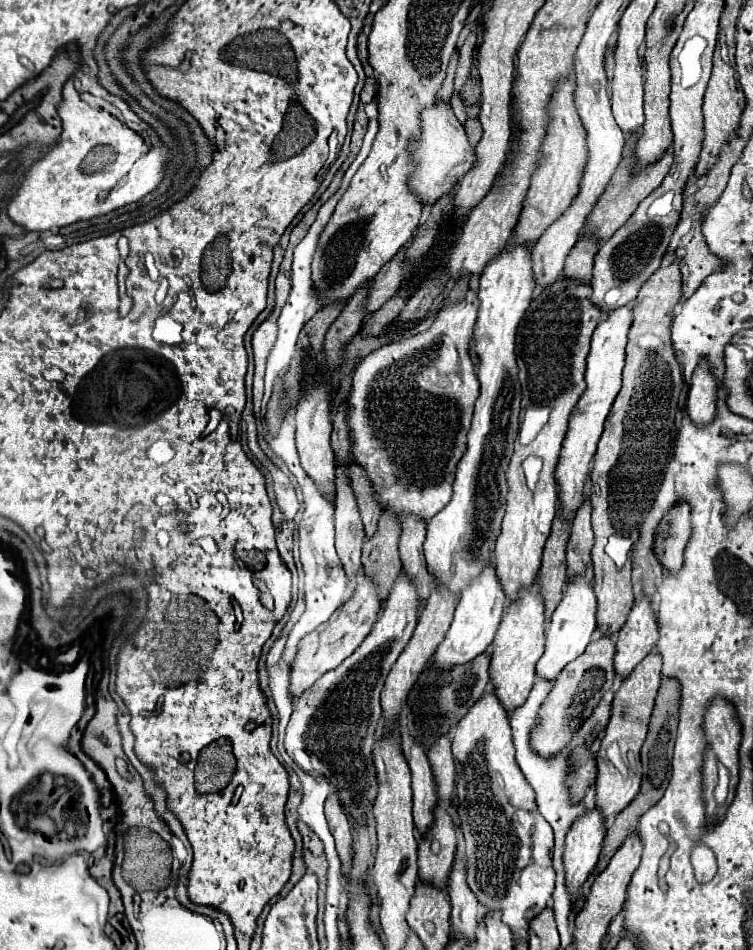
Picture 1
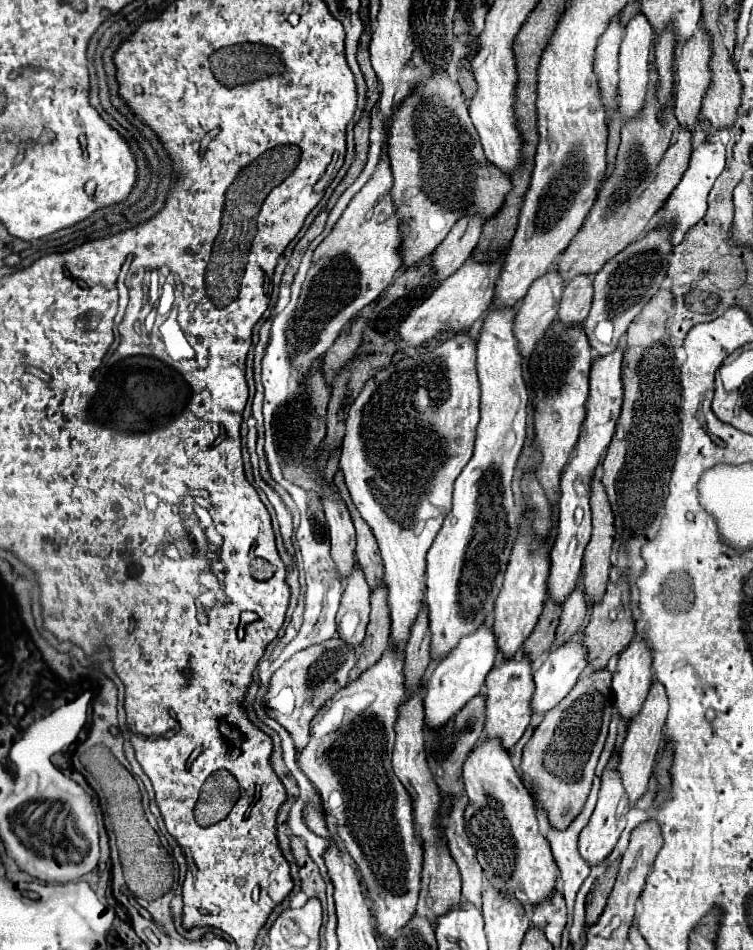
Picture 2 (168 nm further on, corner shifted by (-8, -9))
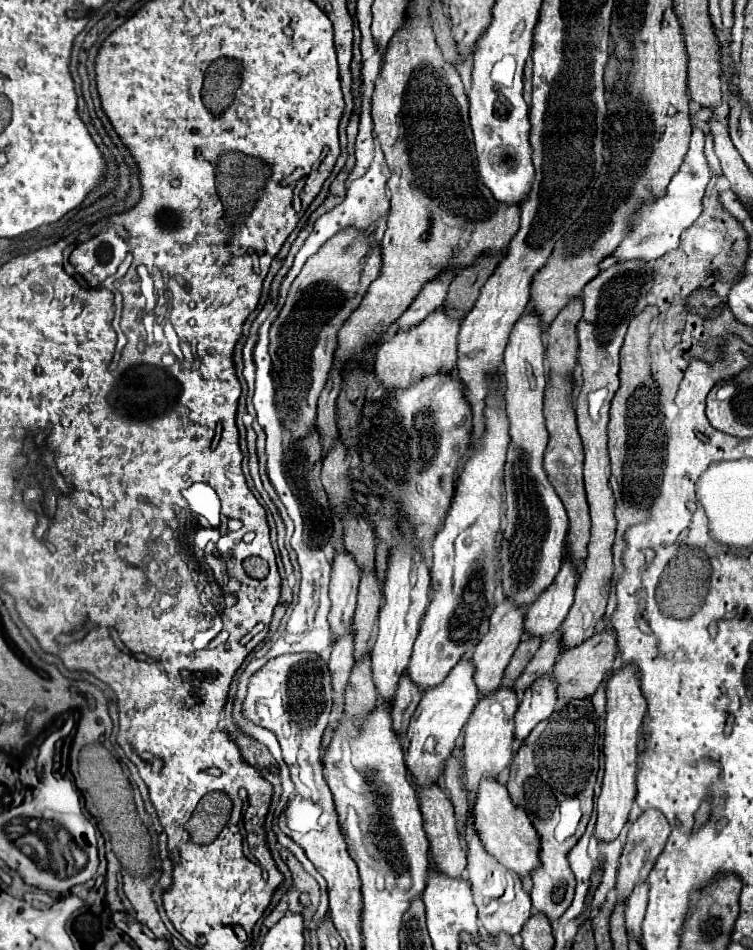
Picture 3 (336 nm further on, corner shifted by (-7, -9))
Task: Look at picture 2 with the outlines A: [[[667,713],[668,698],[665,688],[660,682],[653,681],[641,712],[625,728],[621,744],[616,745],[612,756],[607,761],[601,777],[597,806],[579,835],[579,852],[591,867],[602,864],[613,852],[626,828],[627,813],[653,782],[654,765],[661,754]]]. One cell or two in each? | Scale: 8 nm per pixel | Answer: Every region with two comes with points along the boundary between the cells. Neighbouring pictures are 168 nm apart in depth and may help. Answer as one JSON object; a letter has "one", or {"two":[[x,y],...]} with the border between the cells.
{"A":{"two":[[620,744],[617,770],[625,794],[632,805]]}}

